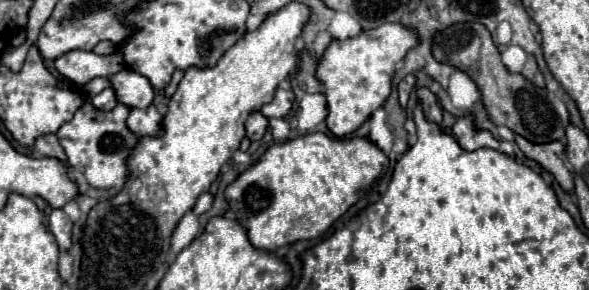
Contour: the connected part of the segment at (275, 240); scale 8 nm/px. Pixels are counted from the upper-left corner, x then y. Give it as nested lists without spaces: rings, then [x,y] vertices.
[[[312,132],[270,146],[258,164],[250,166],[226,188],[226,200],[230,204],[230,210],[236,214],[236,220],[248,230],[248,238],[252,246],[260,250],[278,250],[286,244],[298,240],[310,240],[326,234],[328,228],[352,204],[360,200],[362,196],[360,190],[372,186],[372,182],[380,176],[386,160],[388,160],[386,154],[368,138],[358,138],[358,136],[330,138],[324,132]]]

